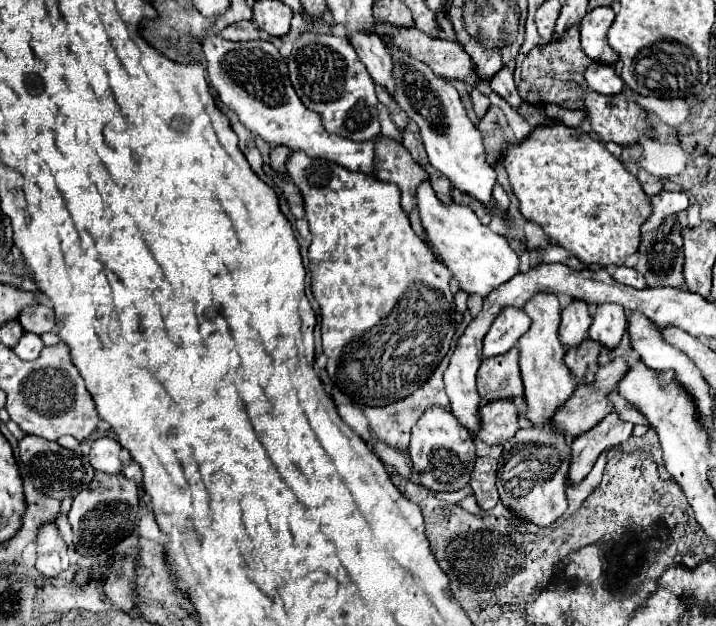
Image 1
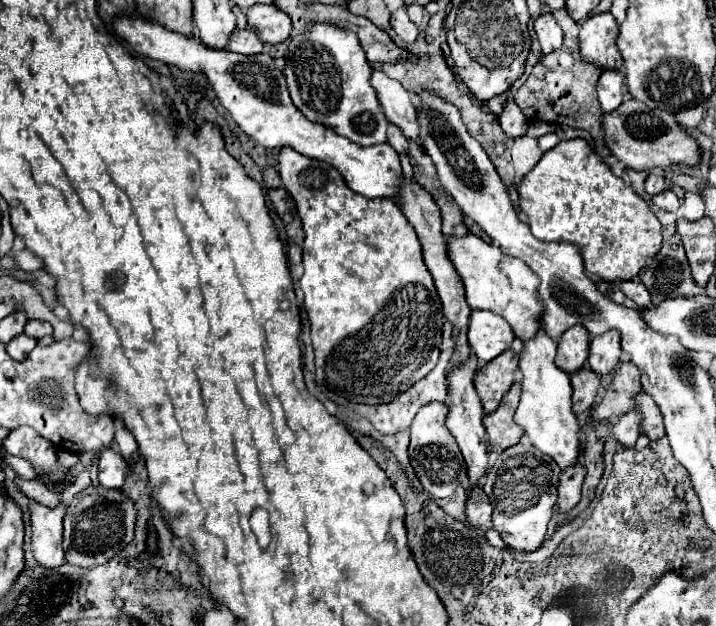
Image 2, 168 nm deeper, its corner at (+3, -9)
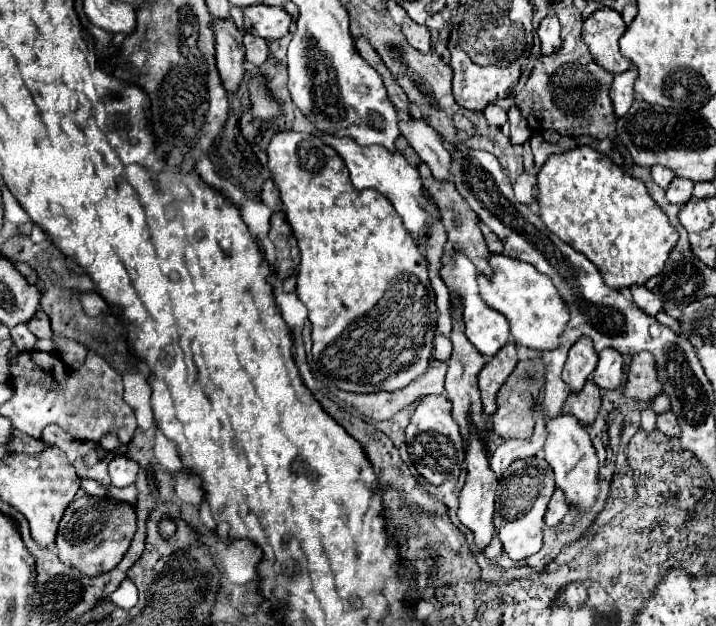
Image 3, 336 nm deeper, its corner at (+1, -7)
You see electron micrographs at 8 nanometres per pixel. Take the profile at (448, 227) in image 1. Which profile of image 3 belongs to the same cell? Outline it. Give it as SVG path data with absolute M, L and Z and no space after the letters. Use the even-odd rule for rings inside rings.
M491 254L489 262L493 266L493 274L477 276L479 294L487 306L499 310L511 324L511 336L517 346L527 346L535 350L551 350L559 346L559 334L565 330L569 320L569 312L561 296L557 294L551 278L539 274L531 264L513 260L505 254Z

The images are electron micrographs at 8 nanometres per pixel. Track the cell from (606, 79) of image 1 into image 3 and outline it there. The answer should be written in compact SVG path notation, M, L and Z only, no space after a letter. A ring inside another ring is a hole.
M631 66L629 70L625 70L621 74L615 74L615 78L613 78L611 100L613 100L613 108L615 108L617 116L623 116L631 108L631 104L635 100L635 96L633 96L635 78L637 78L635 66Z

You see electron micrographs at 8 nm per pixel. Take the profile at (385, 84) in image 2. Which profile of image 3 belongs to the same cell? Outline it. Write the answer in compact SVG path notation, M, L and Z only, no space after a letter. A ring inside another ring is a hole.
M407 118L399 120L399 130L411 144L411 148L419 154L419 158L431 168L437 180L447 180L449 178L449 162L451 154L443 144L443 138L423 118Z

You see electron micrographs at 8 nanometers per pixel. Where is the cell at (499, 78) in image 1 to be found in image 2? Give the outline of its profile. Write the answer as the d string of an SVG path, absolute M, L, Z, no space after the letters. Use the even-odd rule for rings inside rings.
M507 100L501 116L499 116L499 124L503 128L503 132L509 136L509 138L517 138L517 136L525 136L527 134L527 128L529 128L529 122L525 120L525 116L521 114L519 106L513 102L513 100Z

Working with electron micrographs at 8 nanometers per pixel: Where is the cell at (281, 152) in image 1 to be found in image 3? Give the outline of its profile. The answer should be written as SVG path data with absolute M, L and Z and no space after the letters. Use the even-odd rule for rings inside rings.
M271 178L265 180L263 186L261 186L261 202L267 204L273 212L283 210L283 204L279 200L279 190L277 190L277 186L275 186L275 182Z

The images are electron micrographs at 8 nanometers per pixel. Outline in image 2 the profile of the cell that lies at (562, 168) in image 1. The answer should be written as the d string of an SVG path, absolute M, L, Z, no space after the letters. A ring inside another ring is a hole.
M581 138L559 142L545 152L519 184L519 194L519 206L529 216L533 236L581 246L585 270L595 280L631 280L661 250L661 222L649 204L617 178Z

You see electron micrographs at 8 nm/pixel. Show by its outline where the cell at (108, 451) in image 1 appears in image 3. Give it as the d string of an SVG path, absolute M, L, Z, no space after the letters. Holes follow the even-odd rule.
M117 454L111 458L109 462L109 478L111 478L111 484L117 486L117 488L125 488L125 486L131 486L137 478L137 462L123 456L123 454Z

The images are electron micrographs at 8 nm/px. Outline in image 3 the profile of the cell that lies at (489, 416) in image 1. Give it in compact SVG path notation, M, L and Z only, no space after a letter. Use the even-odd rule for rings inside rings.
M525 360L519 362L517 368L511 372L507 382L501 386L497 394L497 412L491 416L493 432L501 438L529 438L533 434L533 402L543 394L543 362L541 360Z

